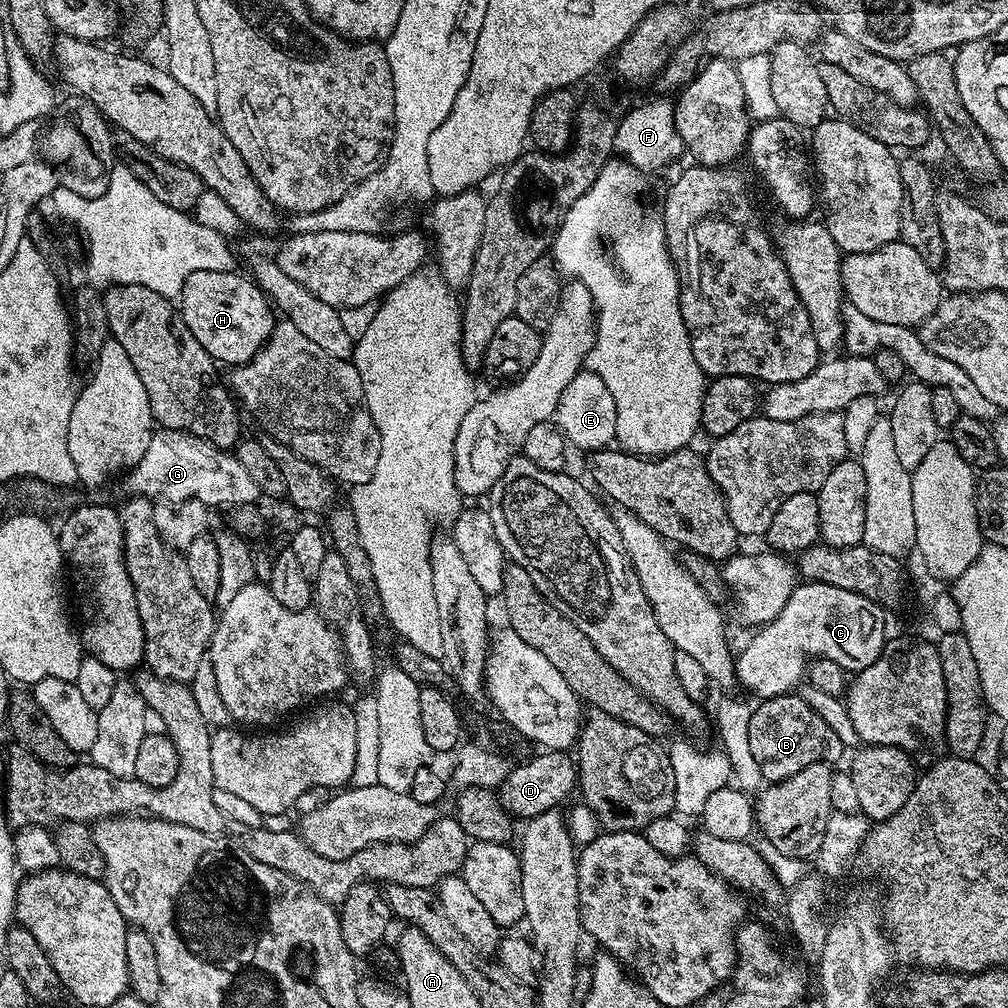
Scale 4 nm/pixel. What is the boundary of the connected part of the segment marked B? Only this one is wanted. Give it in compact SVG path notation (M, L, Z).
M799 694L775 696L760 700L751 709L751 753L760 763L765 781L779 782L798 774L811 764L836 762L846 752L843 742L830 730L830 726Z

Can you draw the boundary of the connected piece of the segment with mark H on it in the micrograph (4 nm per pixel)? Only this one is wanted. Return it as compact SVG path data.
M198 270L186 278L178 297L178 315L186 322L190 334L221 365L251 362L254 354L272 337L278 323L277 317L272 317L274 308L264 291L255 280L244 276L239 276L236 270Z

